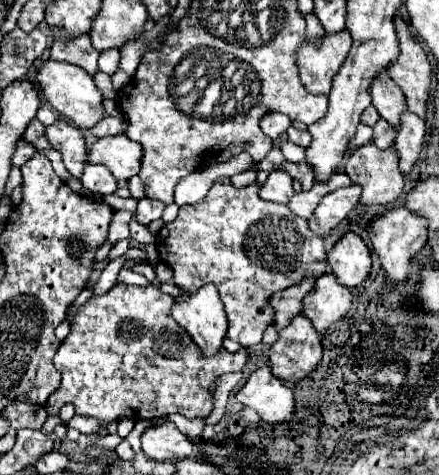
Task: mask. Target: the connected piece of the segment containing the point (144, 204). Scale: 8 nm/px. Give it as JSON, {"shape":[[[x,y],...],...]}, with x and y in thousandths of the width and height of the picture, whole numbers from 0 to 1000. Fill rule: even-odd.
{"shape":[[[314,419],[314,440],[310,440],[310,461],[323,469],[323,474],[337,474],[355,461],[369,457],[369,444],[374,444],[374,427],[364,423],[351,423],[351,419]]]}

